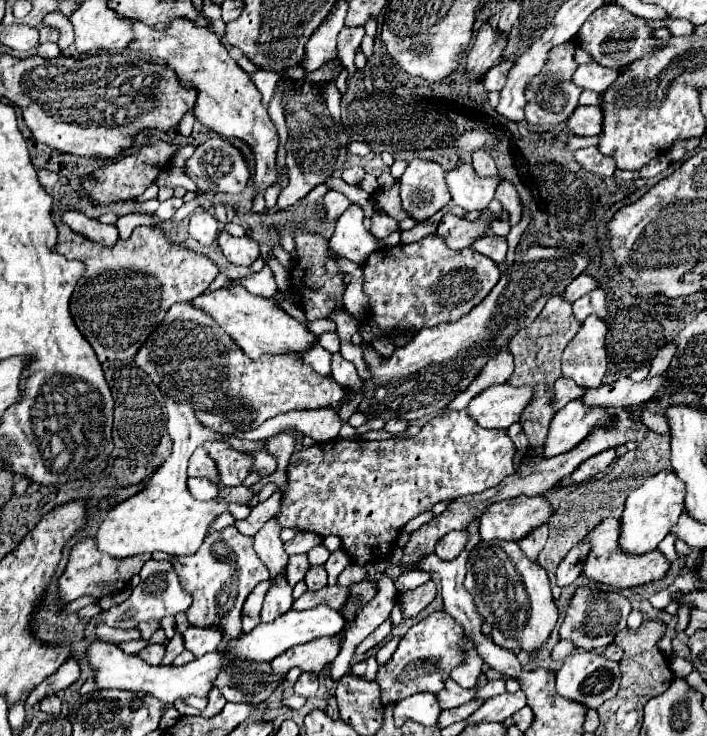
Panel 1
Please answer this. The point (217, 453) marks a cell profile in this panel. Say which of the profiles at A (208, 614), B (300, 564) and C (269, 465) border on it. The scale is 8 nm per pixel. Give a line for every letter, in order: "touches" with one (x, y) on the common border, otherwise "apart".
A: apart
B: apart
C: touches (253, 461)

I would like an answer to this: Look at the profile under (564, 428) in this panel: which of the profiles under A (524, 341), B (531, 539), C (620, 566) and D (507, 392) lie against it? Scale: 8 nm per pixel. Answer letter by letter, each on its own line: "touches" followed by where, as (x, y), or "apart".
A: touches (546, 432)
B: apart
C: apart
D: apart

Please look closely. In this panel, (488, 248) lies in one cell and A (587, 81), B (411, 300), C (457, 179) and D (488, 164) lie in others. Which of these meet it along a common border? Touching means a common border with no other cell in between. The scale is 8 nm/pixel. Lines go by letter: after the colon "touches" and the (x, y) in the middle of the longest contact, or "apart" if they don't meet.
A: apart
B: touches (485, 256)
C: apart
D: apart

